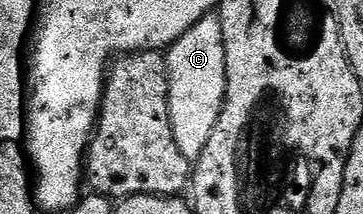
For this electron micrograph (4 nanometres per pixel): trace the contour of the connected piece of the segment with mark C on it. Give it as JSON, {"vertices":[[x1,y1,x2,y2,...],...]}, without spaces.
{"vertices":[[206,17,178,39,167,51,169,65,169,116,175,141,190,161,207,149,211,133,225,105,225,42,220,18]]}

